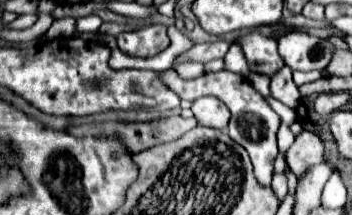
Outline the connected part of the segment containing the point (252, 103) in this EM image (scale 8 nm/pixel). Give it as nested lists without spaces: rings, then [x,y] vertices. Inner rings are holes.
[[[167,69],[167,71],[159,71],[161,81],[179,95],[179,99],[187,99],[187,101],[195,101],[197,97],[203,95],[213,95],[217,99],[221,99],[229,111],[231,111],[231,121],[229,121],[229,137],[239,143],[241,147],[245,147],[245,151],[249,153],[253,167],[255,167],[255,175],[263,185],[271,185],[271,177],[273,177],[273,161],[277,157],[277,129],[279,129],[279,115],[269,107],[269,103],[265,101],[263,95],[259,95],[253,85],[231,71],[221,70],[214,73],[206,73],[201,75],[199,79],[181,79],[177,75],[175,69]]]

